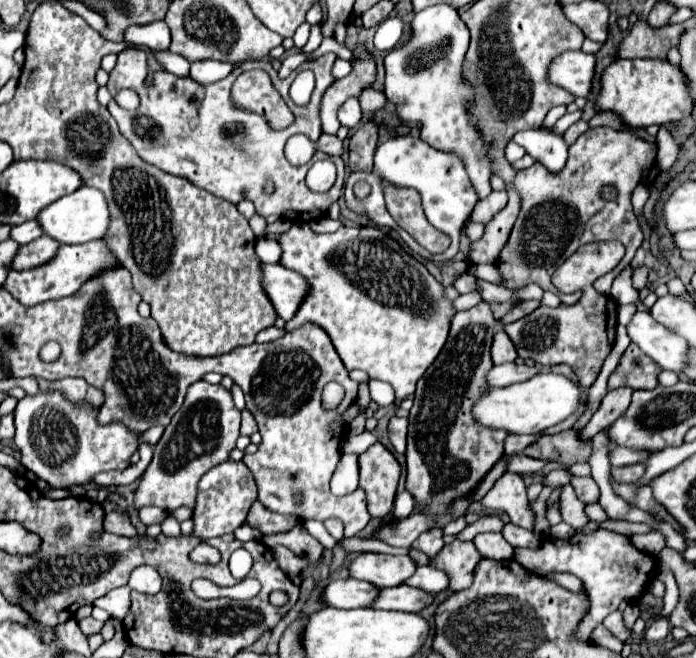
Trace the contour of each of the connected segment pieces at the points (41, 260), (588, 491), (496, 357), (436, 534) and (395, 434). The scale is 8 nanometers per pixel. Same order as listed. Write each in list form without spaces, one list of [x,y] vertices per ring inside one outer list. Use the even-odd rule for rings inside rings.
[[[40,236],[36,240],[32,240],[30,244],[20,246],[12,268],[14,270],[32,270],[32,268],[40,268],[40,264],[48,264],[48,260],[52,260],[52,256],[56,256],[60,244],[56,244],[56,240],[52,240],[50,236]]]
[[[572,476],[570,484],[572,484],[572,488],[576,490],[576,496],[578,496],[584,504],[598,502],[600,492],[598,492],[598,484],[594,482],[594,478],[590,478],[590,476],[586,476],[586,478],[580,478],[580,476],[576,478],[576,476]]]
[[[500,330],[492,342],[492,362],[506,364],[506,362],[516,362],[516,360],[518,360],[518,352],[516,352],[512,340],[508,338],[506,332]]]
[[[430,528],[428,532],[420,534],[420,538],[414,542],[414,548],[422,550],[428,556],[436,556],[440,552],[440,548],[444,548],[444,540],[442,540],[442,530],[440,528]]]
[[[392,418],[388,424],[388,436],[392,446],[396,448],[398,454],[404,454],[406,450],[406,428],[408,428],[408,420],[406,418]]]

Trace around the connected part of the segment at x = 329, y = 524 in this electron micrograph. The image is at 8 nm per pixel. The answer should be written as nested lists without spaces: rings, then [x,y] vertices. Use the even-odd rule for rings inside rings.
[[[336,518],[326,520],[326,522],[324,522],[324,526],[326,526],[326,530],[334,536],[334,540],[336,540],[336,542],[340,542],[340,540],[344,538],[344,526],[340,524],[340,520],[336,520]]]

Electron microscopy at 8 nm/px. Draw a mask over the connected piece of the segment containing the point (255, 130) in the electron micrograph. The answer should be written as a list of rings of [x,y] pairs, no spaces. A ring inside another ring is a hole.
[[[124,50],[118,54],[118,62],[114,70],[110,72],[108,90],[110,94],[116,94],[122,88],[130,88],[140,96],[140,108],[136,112],[122,110],[114,100],[108,104],[110,114],[120,126],[120,132],[124,138],[130,140],[130,144],[136,148],[142,160],[148,164],[190,180],[194,186],[208,190],[210,194],[224,198],[228,202],[238,204],[240,200],[250,200],[256,206],[256,212],[264,218],[270,214],[276,214],[280,218],[286,218],[290,222],[310,222],[316,218],[322,218],[328,212],[328,206],[336,202],[342,194],[345,183],[345,163],[341,157],[332,160],[332,156],[324,152],[316,152],[314,160],[306,166],[294,168],[284,158],[284,144],[292,134],[306,134],[310,140],[318,140],[322,134],[322,122],[320,122],[320,102],[326,92],[326,88],[334,82],[332,78],[332,64],[336,61],[336,54],[328,52],[320,56],[318,60],[304,62],[298,66],[298,72],[302,70],[314,70],[316,74],[316,88],[312,94],[312,100],[306,106],[296,106],[290,100],[290,84],[296,78],[298,72],[292,72],[288,78],[278,78],[276,70],[270,66],[268,60],[258,62],[244,62],[236,66],[230,76],[226,76],[220,82],[214,84],[200,84],[192,76],[178,78],[166,70],[154,72],[154,84],[150,88],[144,86],[144,72],[148,72],[148,58],[144,50]],[[252,68],[262,68],[270,74],[272,84],[276,90],[284,96],[284,100],[290,104],[294,112],[294,124],[290,124],[286,130],[272,130],[268,128],[268,120],[262,116],[256,116],[256,112],[244,112],[242,108],[236,108],[232,104],[230,88],[234,80],[244,72]],[[316,160],[332,160],[338,168],[338,178],[334,186],[324,192],[316,194],[306,188],[304,176],[308,168]],[[266,182],[274,184],[274,192],[266,192]]]

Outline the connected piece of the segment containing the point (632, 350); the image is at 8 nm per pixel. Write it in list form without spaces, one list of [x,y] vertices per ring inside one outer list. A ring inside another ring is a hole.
[[[628,346],[626,356],[620,360],[620,366],[608,378],[608,390],[620,386],[630,386],[634,390],[652,390],[658,386],[660,372],[662,368],[650,356],[640,352],[636,346]]]

